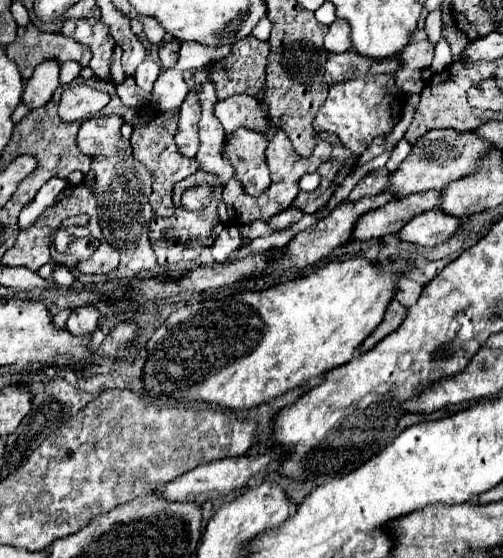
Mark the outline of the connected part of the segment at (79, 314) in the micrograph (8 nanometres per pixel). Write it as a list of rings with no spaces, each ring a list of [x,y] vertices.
[[[83,306],[83,308],[75,308],[67,320],[67,330],[73,336],[85,336],[85,334],[93,334],[97,328],[97,320],[99,320],[99,310],[95,306]]]

